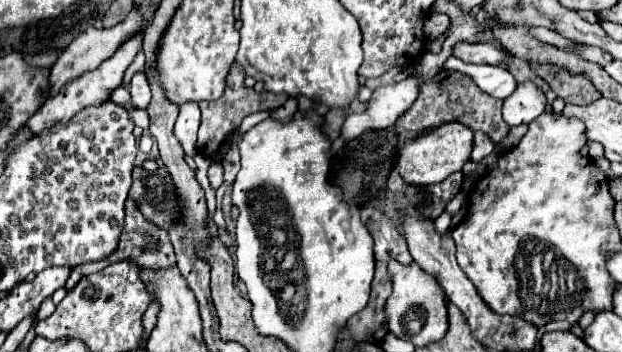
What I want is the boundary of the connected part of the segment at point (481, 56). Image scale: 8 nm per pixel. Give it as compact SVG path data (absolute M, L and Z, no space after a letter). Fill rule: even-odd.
M456 43L452 47L452 55L456 59L462 59L464 63L474 65L500 65L510 63L508 55L502 47L484 47L484 45L468 45L468 43Z

